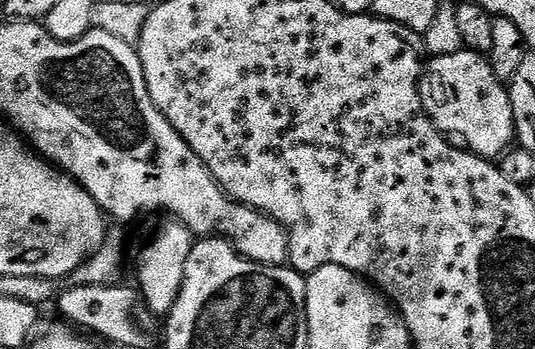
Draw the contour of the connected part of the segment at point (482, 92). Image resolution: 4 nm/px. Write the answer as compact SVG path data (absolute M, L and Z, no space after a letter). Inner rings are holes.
M463 50L431 57L427 61L426 71L420 77L420 100L439 132L455 138L467 151L473 152L483 160L499 161L517 139L511 94L505 81L499 80L489 66L487 55Z

